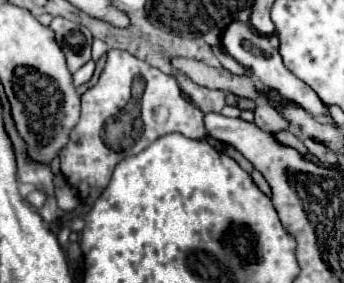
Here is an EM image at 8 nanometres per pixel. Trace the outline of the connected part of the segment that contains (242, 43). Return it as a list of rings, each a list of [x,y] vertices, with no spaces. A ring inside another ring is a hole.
[[[235,21],[227,27],[227,31],[223,33],[223,47],[229,55],[233,55],[241,65],[245,65],[247,69],[251,69],[255,73],[255,77],[259,77],[259,81],[263,83],[263,87],[271,87],[275,91],[279,91],[285,99],[291,99],[295,103],[299,103],[303,109],[311,111],[311,115],[315,117],[321,117],[321,115],[327,115],[327,107],[325,103],[319,99],[319,95],[307,85],[303,83],[301,79],[297,79],[285,65],[283,65],[283,59],[279,55],[277,49],[271,47],[269,39],[265,35],[259,35],[257,31],[251,29],[249,23],[241,23],[241,21]]]

